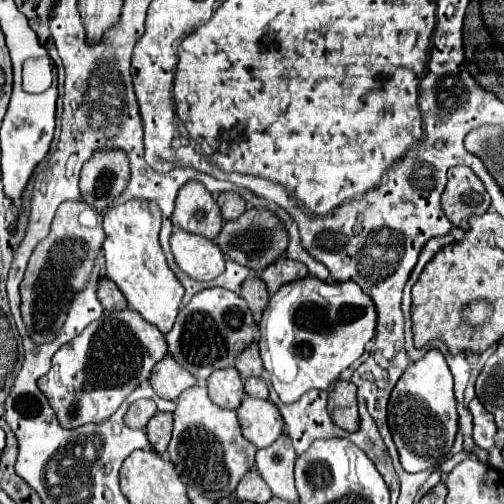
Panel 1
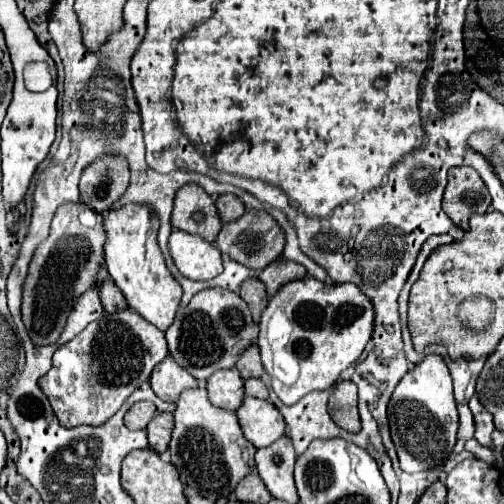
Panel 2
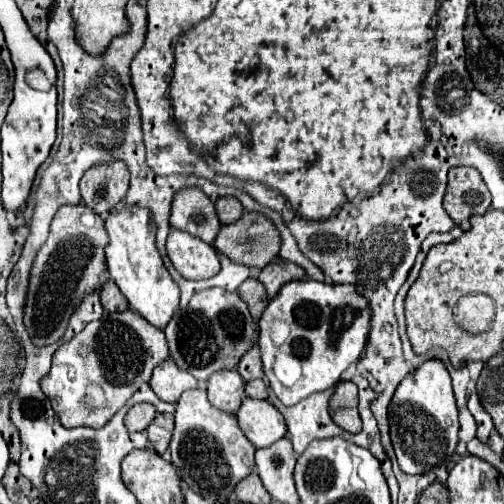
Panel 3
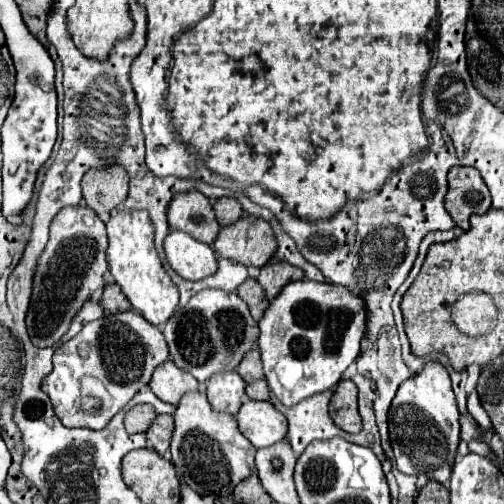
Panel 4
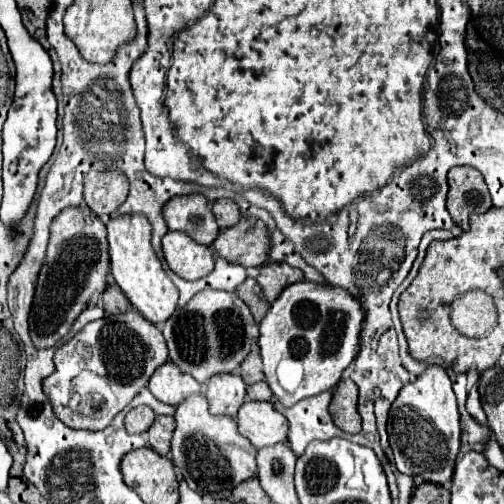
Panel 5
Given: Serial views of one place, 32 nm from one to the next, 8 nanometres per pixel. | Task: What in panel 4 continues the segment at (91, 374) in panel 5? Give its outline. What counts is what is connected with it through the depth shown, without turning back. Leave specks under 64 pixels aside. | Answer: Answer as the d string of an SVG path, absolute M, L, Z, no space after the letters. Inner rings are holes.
M134 310L110 314L110 318L94 320L90 324L86 324L80 334L76 334L72 340L68 340L60 348L56 348L54 360L52 360L54 368L42 380L42 390L48 394L48 398L54 406L54 412L64 426L100 430L112 420L112 416L118 410L122 410L128 404L128 400L140 390L140 386L150 382L154 368L166 360L168 360L168 346L166 346L162 330L158 326L148 324L148 320L144 320Z

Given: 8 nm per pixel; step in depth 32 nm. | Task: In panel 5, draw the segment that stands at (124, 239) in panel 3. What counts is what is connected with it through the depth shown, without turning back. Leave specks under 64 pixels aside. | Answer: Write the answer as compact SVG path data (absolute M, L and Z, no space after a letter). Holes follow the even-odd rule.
M124 214L110 218L108 244L110 244L110 272L116 284L122 288L130 304L152 324L166 322L178 304L178 288L164 272L154 248L152 248L152 226L144 214Z

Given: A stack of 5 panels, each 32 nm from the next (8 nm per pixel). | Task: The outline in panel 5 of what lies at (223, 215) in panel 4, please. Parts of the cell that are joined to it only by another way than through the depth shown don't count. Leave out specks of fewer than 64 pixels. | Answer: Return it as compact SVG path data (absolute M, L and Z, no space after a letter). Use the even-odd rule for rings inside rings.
M226 198L216 200L212 206L212 212L214 212L220 228L228 228L240 220L240 208L234 200L226 200Z

